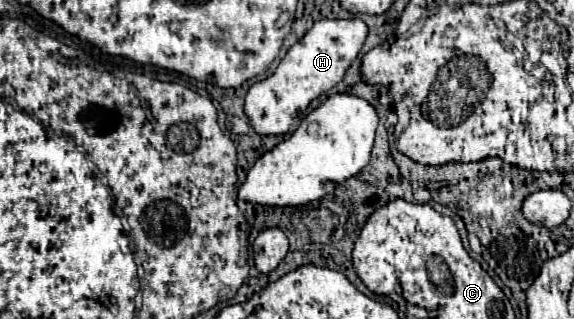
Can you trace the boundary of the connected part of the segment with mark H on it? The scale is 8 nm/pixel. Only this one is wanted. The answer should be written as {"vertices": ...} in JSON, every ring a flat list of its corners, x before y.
{"vertices":[[320,19,312,29,294,43,276,71,254,83,246,93,244,111,250,119,250,125,260,135,284,135,294,123,298,111,306,111,308,103,330,91,336,83,342,81,348,67,354,63,358,51,364,45,368,27,362,19]]}

